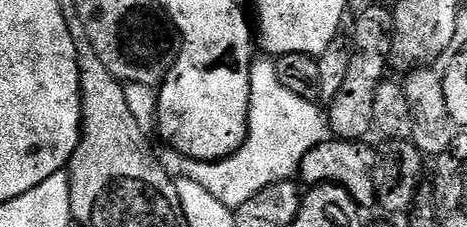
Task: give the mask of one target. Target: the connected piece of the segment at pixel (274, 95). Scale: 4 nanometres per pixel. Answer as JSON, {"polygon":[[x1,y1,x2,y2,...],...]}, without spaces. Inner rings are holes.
{"polygon":[[255,60,250,67,250,114,245,143,223,161,197,161,183,153,166,151,160,157,162,166,170,177,192,179,192,183,204,187,204,191,220,199,220,203,229,209,238,209,240,203,248,203,248,199,264,191,264,187,277,181,291,180,297,174,304,155,327,140,328,121,318,107,315,102,294,95,280,83,273,60]]}

